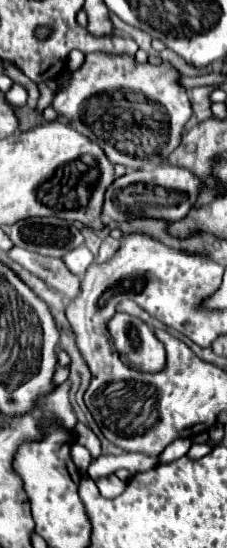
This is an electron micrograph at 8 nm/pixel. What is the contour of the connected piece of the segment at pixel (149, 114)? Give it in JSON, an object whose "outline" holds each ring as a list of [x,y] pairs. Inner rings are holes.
{"outline":[[[88,53],[76,71],[62,73],[66,85],[58,87],[52,107],[78,133],[100,145],[112,163],[128,169],[160,163],[182,139],[182,129],[192,117],[188,91],[180,85],[180,71],[172,63],[138,63],[134,55]]]}

